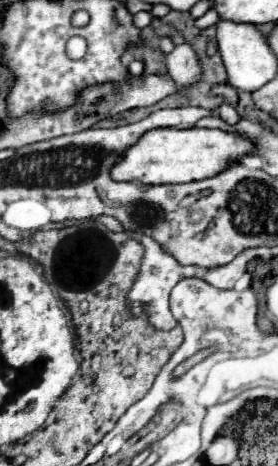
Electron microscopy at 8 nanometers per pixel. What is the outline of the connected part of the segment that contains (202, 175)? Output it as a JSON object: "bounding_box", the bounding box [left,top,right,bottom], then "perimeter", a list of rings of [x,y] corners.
{"bounding_box":[111,129,253,185],"perimeter":[[[151,129],[123,151],[121,161],[111,167],[115,181],[141,181],[145,185],[191,183],[213,177],[243,155],[253,153],[251,141],[219,129]]]}

